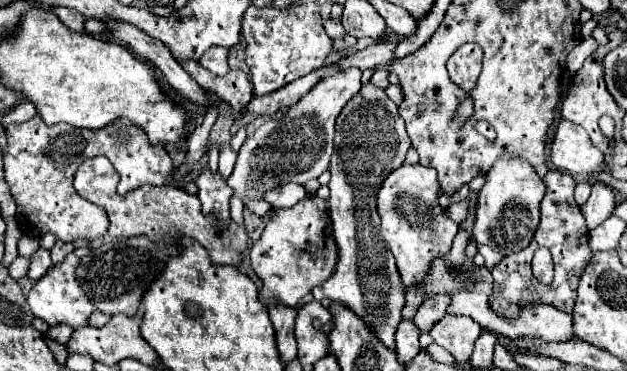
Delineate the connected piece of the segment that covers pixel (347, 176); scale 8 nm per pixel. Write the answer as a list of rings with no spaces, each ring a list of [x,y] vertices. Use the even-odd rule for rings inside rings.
[[[364,83],[362,89],[344,105],[342,113],[336,119],[336,139],[334,139],[334,155],[330,161],[332,179],[330,187],[330,217],[334,225],[334,237],[338,243],[340,261],[336,265],[334,275],[322,285],[324,297],[332,301],[342,301],[354,313],[358,313],[376,333],[376,337],[390,349],[394,349],[394,333],[400,323],[400,311],[404,307],[404,285],[400,281],[396,259],[388,247],[388,243],[380,235],[380,217],[376,213],[376,193],[382,187],[382,181],[404,163],[406,151],[410,149],[410,137],[406,133],[404,121],[398,115],[398,107],[384,89],[374,83]]]

